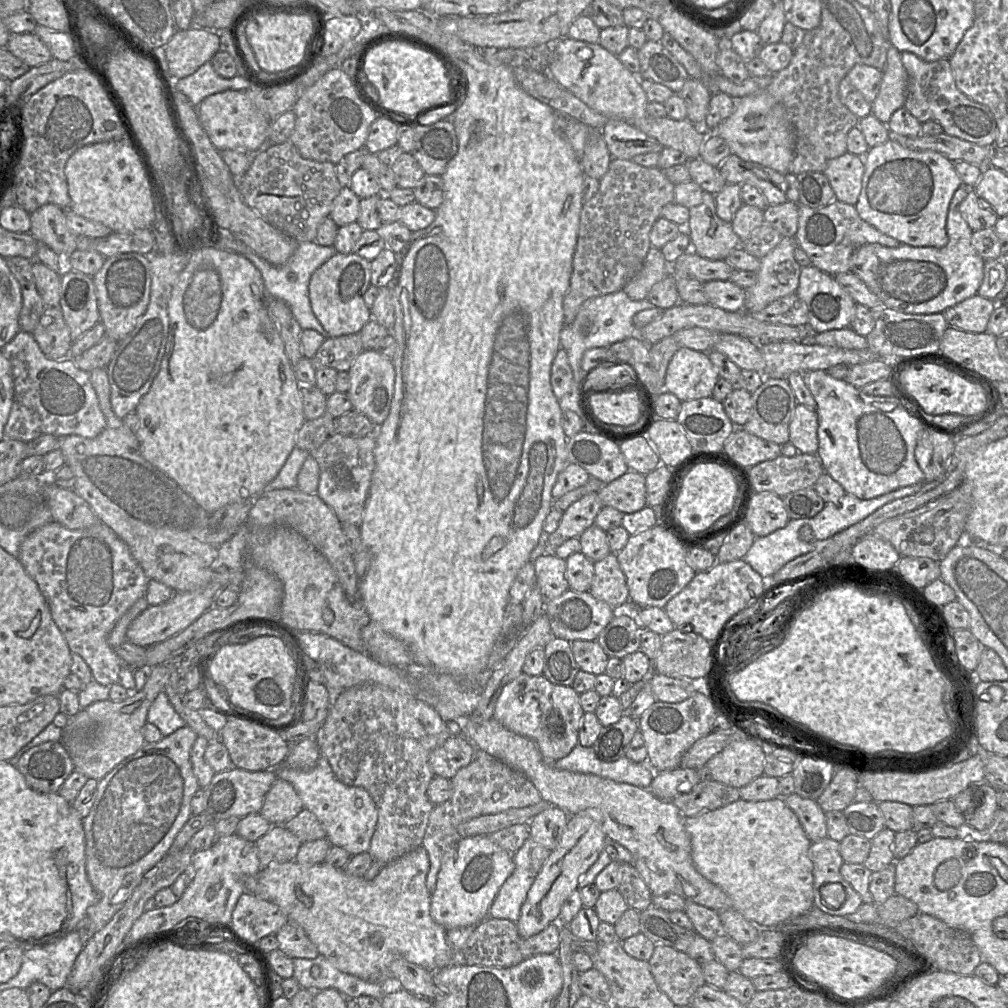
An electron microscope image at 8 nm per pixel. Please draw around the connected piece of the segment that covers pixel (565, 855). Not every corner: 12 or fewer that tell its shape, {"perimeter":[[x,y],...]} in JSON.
{"perimeter":[[602,814],[570,815],[521,906],[518,934],[558,922],[605,848]]}

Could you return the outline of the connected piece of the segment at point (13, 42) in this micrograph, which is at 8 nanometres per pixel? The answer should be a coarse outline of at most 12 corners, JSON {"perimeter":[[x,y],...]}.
{"perimeter":[[33,33],[10,34],[5,48],[30,68],[53,59]]}

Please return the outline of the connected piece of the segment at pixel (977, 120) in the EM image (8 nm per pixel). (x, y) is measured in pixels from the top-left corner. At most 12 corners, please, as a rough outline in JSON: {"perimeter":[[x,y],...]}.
{"perimeter":[[901,52],[904,106],[921,123],[993,146],[990,109],[956,86],[949,59]]}

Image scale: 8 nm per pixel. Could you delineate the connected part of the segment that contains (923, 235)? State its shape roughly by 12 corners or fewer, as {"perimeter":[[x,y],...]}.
{"perimeter":[[890,133],[864,154],[855,209],[915,247],[945,247],[954,162]]}

